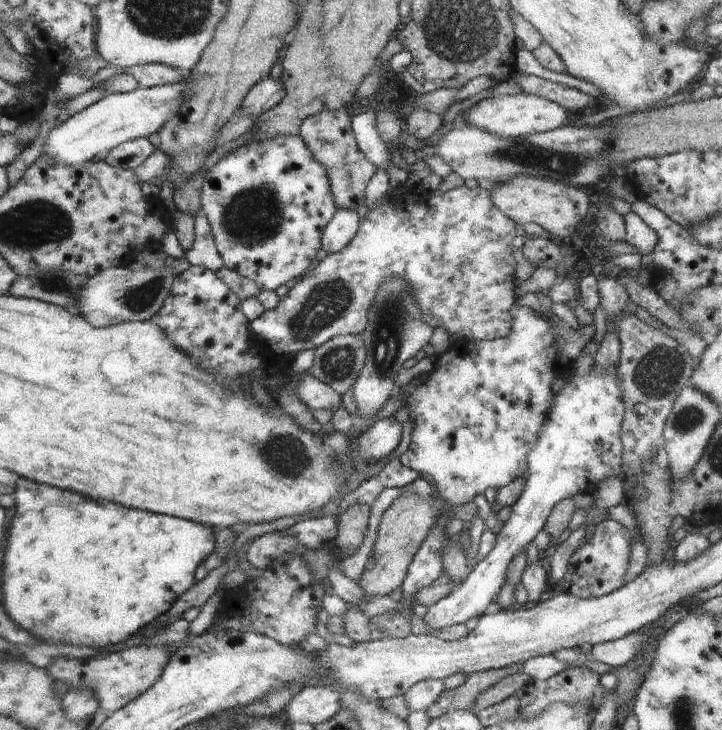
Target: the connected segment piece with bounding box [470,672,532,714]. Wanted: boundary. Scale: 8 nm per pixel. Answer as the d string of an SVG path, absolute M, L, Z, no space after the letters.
M520 672L504 676L496 684L490 685L484 692L476 696L476 702L474 702L474 706L472 706L470 712L476 714L479 710L510 698L514 692L520 690L520 688L524 688L531 681L526 674Z

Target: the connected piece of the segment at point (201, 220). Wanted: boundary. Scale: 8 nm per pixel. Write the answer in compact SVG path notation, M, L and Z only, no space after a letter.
M195 216L195 238L192 248L185 251L184 258L191 264L203 266L212 272L223 267L223 260L216 248L212 230L205 216Z

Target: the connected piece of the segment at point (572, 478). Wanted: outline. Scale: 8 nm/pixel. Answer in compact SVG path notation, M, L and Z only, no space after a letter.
M593 366L587 374L572 370L568 384L555 394L538 442L526 456L528 472L524 490L511 506L510 518L496 535L496 544L485 557L478 559L468 578L458 588L429 606L422 618L428 628L442 630L489 613L495 605L492 600L506 580L508 564L542 530L556 503L576 494L593 493L608 476L622 477L623 444L620 432L624 401L620 380L616 373L594 369Z

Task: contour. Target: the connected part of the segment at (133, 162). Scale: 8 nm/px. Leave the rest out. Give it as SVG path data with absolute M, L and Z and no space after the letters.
M148 137L135 138L115 146L106 154L106 164L110 166L133 170L140 166L156 148L150 143Z

